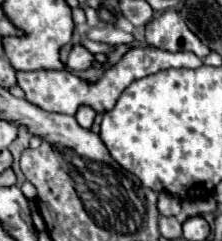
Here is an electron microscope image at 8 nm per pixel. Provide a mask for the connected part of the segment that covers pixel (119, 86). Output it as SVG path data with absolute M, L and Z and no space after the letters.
M129 47L129 51L121 57L121 61L111 65L109 69L105 69L95 83L89 83L89 81L73 75L67 69L61 69L61 71L17 71L17 79L19 79L19 87L25 91L27 101L35 103L37 107L41 107L45 111L75 115L81 105L87 105L87 107L95 109L97 113L107 113L107 111L111 111L111 107L115 107L115 103L117 103L119 95L125 91L125 87L129 87L129 83L133 83L135 79L153 75L155 71L163 71L163 69L171 69L171 67L197 69L201 65L203 65L203 61L195 53L187 53L187 51L171 53L171 51L157 49L157 47Z

